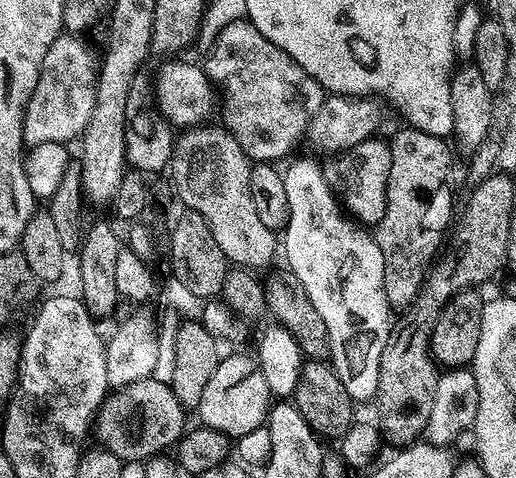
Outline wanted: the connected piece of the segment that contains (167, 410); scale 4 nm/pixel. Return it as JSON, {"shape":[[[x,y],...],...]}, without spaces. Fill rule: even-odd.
{"shape":[[[150,375],[129,385],[114,387],[106,395],[95,413],[95,436],[97,432],[97,440],[101,443],[98,445],[104,451],[115,454],[123,462],[146,461],[176,445],[187,428],[185,416],[187,410],[181,405],[179,398],[175,398],[172,387]]]}

